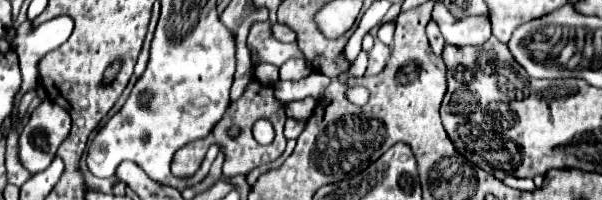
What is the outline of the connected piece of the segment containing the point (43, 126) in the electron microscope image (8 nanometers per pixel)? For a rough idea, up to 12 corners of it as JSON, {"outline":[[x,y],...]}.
{"outline":[[43,100],[19,136],[19,160],[45,170],[67,138],[71,116]]}

